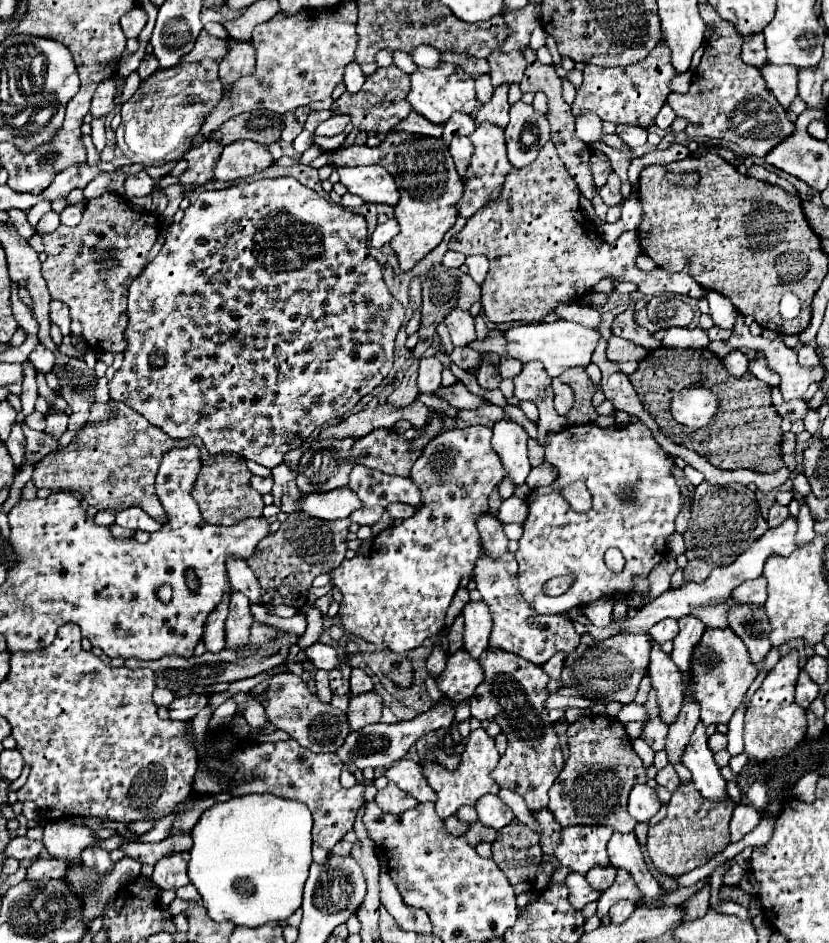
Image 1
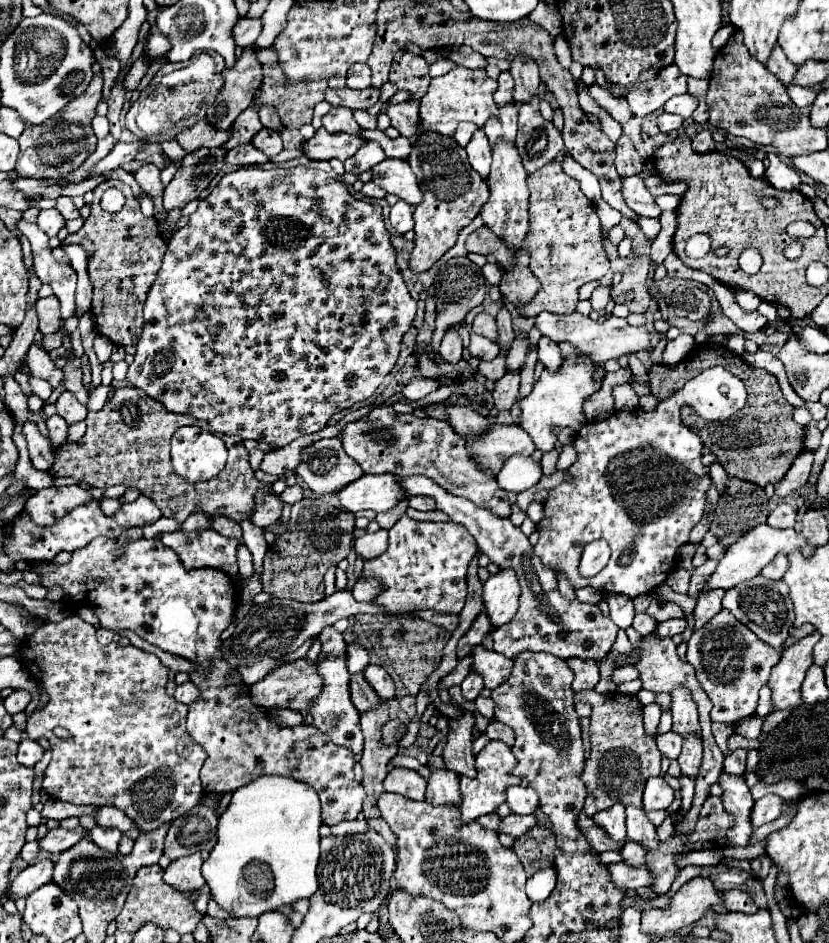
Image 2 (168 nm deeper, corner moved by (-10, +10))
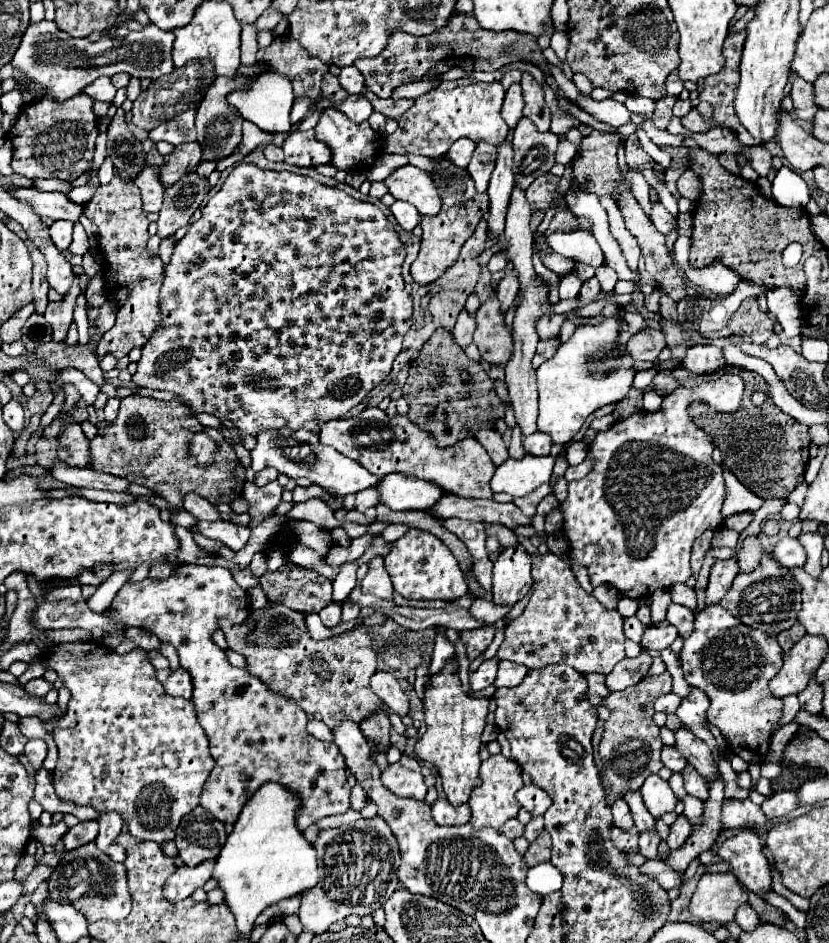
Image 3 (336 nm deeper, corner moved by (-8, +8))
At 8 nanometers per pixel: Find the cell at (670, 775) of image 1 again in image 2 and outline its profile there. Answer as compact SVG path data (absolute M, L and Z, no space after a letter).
M680 776L680 784L682 784L682 804L680 804L680 810L676 812L676 816L680 816L682 812L688 812L690 810L692 796L694 796L694 780L692 778Z

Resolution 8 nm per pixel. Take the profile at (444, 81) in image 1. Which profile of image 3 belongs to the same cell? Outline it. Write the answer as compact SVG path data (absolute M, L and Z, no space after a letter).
M470 76L454 82L440 82L436 88L416 98L414 106L400 118L398 130L382 138L382 150L390 154L422 154L438 158L462 136L474 142L500 144L510 130L500 116L504 94L506 90L498 82L478 82Z

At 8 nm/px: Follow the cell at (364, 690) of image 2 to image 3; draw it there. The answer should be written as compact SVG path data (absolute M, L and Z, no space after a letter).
M374 712L374 716L362 720L360 730L368 740L378 742L382 746L382 750L388 750L388 746L390 746L390 720L388 720L386 712Z

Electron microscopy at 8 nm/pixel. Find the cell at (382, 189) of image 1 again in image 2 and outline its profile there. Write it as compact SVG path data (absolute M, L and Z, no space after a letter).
M386 158L384 162L376 164L372 168L372 172L374 172L372 182L378 184L380 188L384 188L388 194L396 194L400 200L404 200L412 206L416 206L424 200L418 180L406 160Z

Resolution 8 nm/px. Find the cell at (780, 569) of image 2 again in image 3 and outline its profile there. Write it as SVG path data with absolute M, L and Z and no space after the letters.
M790 536L782 538L782 540L774 546L772 556L774 556L774 560L776 560L778 564L782 564L784 568L804 566L804 562L806 562L806 552L804 552L804 548L800 546L798 540L794 540L794 538L790 538Z

